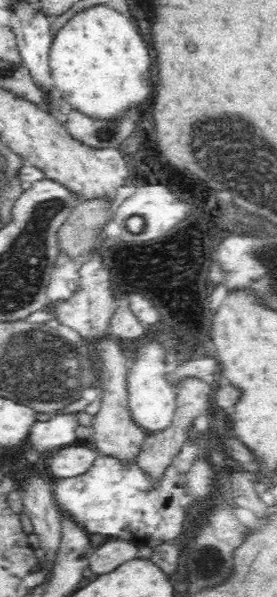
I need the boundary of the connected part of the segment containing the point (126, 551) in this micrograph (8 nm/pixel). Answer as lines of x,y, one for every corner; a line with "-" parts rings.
112,540
97,548
89,558
89,568
96,574
108,574
108,570
116,570
120,562
128,562
128,558
136,558
142,549
127,540

